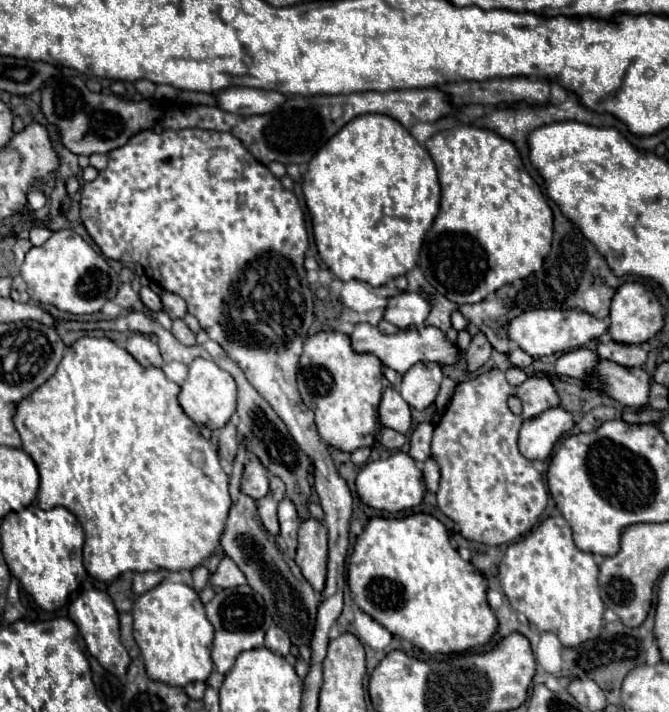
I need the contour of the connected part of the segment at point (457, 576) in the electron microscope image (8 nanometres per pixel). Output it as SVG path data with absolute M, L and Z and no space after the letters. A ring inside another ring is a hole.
M414 513L402 519L372 517L364 531L356 537L354 551L348 561L348 587L356 605L384 625L394 637L408 639L426 653L456 653L490 641L498 627L496 615L486 601L486 579L470 563L464 561L450 545L446 527L432 515Z

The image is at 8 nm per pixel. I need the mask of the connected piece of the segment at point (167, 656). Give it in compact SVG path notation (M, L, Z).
M164 579L154 589L134 601L134 639L142 651L146 673L160 683L184 687L190 681L206 681L212 673L212 637L214 629L206 617L198 593L184 585Z

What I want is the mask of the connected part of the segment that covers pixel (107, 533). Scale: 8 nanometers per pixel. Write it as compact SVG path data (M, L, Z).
M80 337L72 347L68 347L66 349L66 353L64 353L64 357L62 357L62 361L58 363L58 369L56 369L56 373L44 383L44 385L40 385L36 391L32 391L28 397L24 397L20 403L18 403L18 407L16 407L16 411L14 411L14 425L16 425L16 429L18 429L18 433L20 433L20 437L22 437L22 449L34 459L34 463L36 463L36 467L38 467L38 473L40 473L40 489L38 489L38 505L42 507L42 509L52 509L52 507L66 507L68 511L72 511L76 517L78 517L78 521L82 523L82 527L84 527L84 533L86 533L86 541L84 541L84 567L86 567L86 571L94 577L94 579L98 579L98 581L114 581L116 577L120 577L122 573L126 573L126 571L140 571L140 573L144 573L144 571L156 571L156 569L168 569L168 571L180 571L180 569L192 569L192 567L196 567L196 565L200 565L210 553L214 553L216 551L216 547L218 547L218 539L220 539L220 533L224 531L224 523L226 523L226 517L228 517L228 509L230 509L230 505L232 505L232 501L230 501L230 495L228 495L228 477L226 477L226 473L222 471L222 467L220 467L220 459L218 459L218 455L216 455L216 451L212 451L212 447L210 447L210 443L200 435L200 429L184 415L184 411L182 411L182 407L178 405L178 399L176 399L176 395L178 395L178 391L180 391L180 387L178 387L178 383L174 383L174 381L170 381L166 375L164 375L164 371L162 369L158 369L158 367L142 367L126 349L122 349L122 347L118 347L114 341L110 341L110 339L106 339L106 337Z

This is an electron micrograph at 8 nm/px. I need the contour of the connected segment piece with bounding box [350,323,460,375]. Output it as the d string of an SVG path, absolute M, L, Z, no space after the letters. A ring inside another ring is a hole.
M370 323L356 325L352 337L352 347L358 353L374 353L386 367L398 371L400 375L406 373L416 363L436 363L436 365L456 365L460 349L454 341L450 341L438 327L420 327L420 329L406 329L396 335L384 335L378 331L378 327L372 327Z

